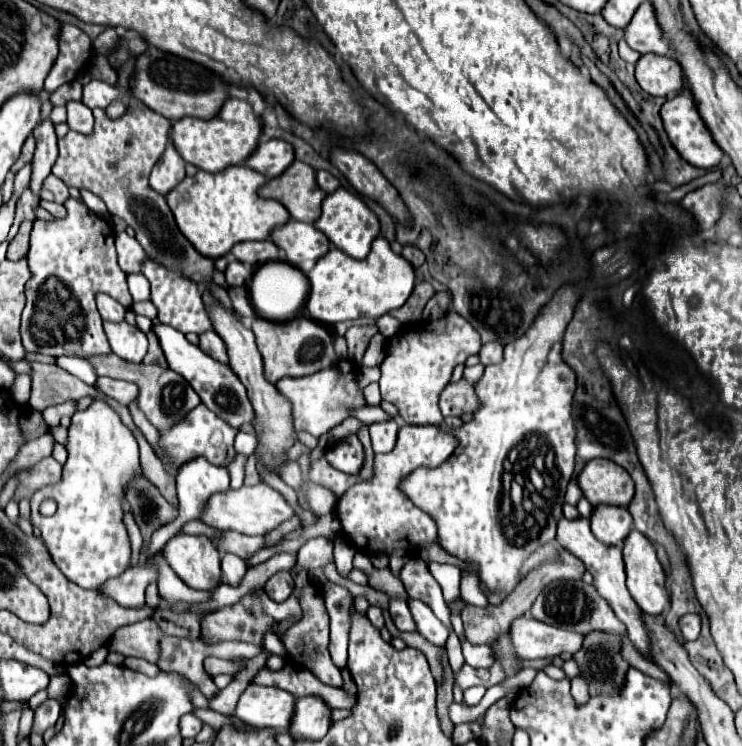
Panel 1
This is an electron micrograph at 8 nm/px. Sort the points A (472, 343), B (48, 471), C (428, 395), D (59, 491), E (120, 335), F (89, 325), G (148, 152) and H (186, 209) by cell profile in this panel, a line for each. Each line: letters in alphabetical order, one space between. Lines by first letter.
A C
B
D
E
F
G
H

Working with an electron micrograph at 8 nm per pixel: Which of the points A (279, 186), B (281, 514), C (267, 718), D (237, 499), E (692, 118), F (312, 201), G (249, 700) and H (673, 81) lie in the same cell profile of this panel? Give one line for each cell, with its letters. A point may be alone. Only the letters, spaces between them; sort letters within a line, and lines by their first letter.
A F
B D
C G
E
H

